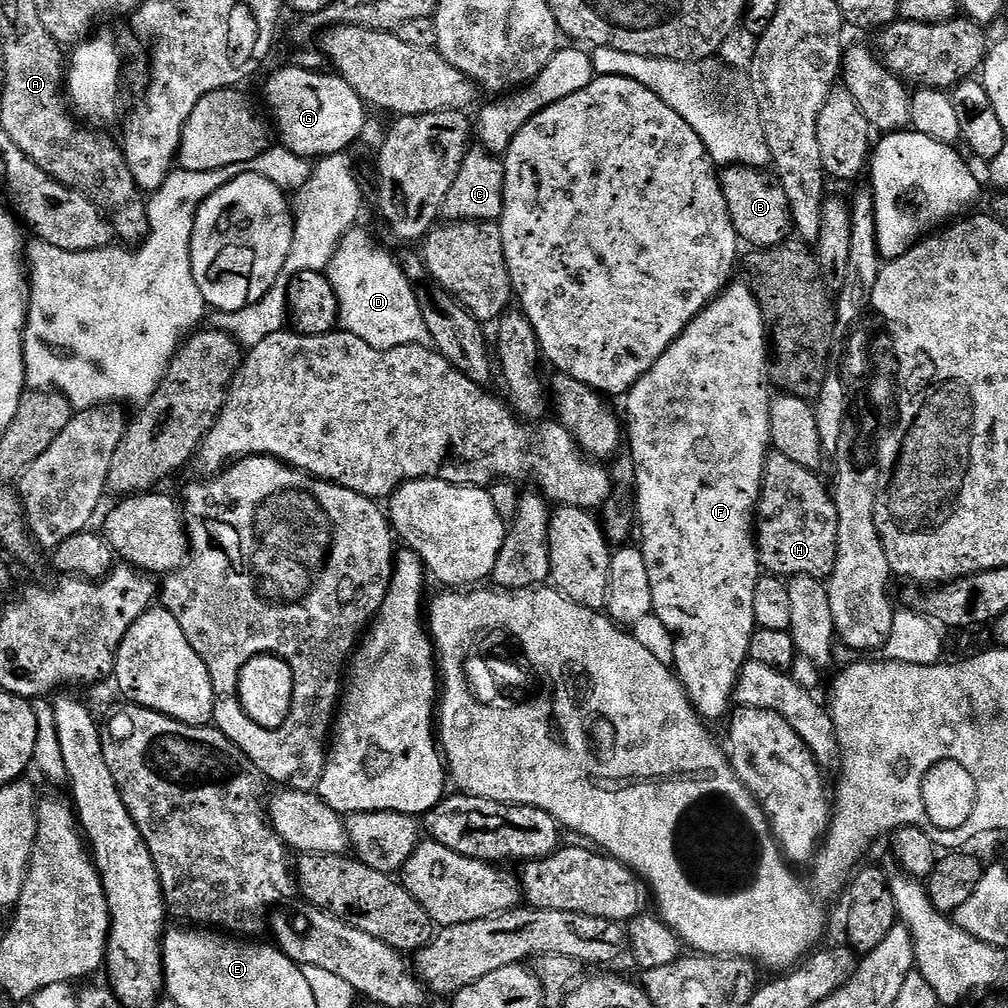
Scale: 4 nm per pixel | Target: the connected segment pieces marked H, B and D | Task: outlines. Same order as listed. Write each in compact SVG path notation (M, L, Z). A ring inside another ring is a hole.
M779 454L768 457L764 488L757 508L757 548L761 567L781 578L814 576L828 578L835 570L839 514L833 493L824 489L811 468L798 466Z
M744 164L728 166L719 173L720 188L730 210L737 237L753 249L773 248L793 235L793 220L786 191L771 171L747 168Z
M352 228L344 237L330 265L330 279L340 302L339 327L343 331L362 338L375 348L397 348L407 344L428 344L432 339L430 330L424 321L422 300L416 297L417 289L405 274L401 261L396 260L384 248L379 248L362 230Z

